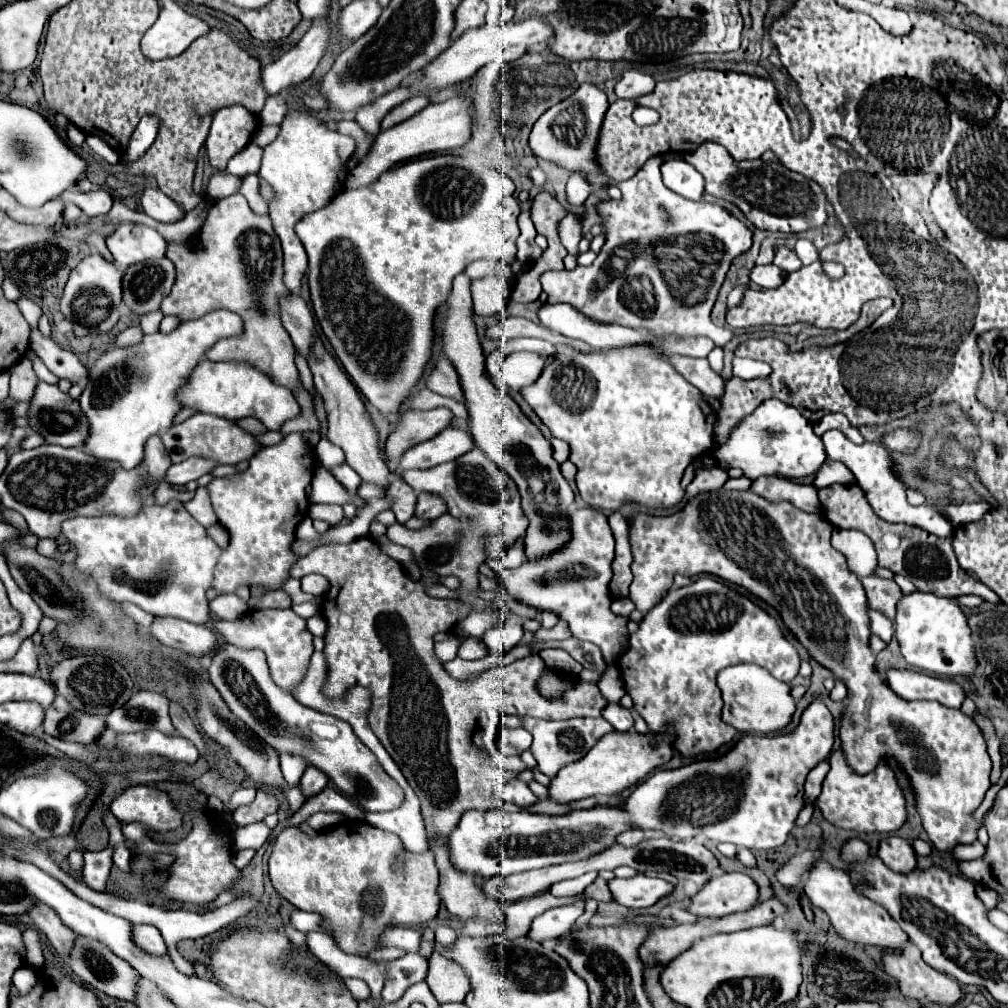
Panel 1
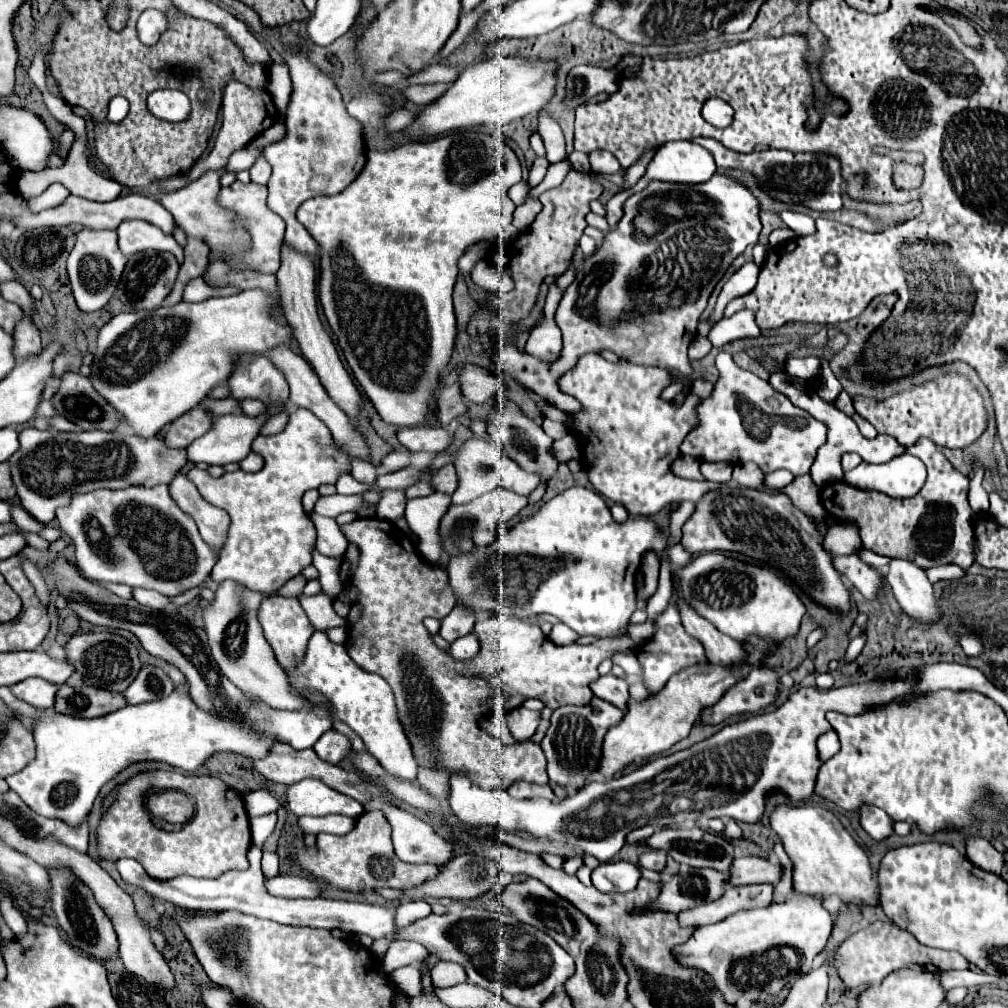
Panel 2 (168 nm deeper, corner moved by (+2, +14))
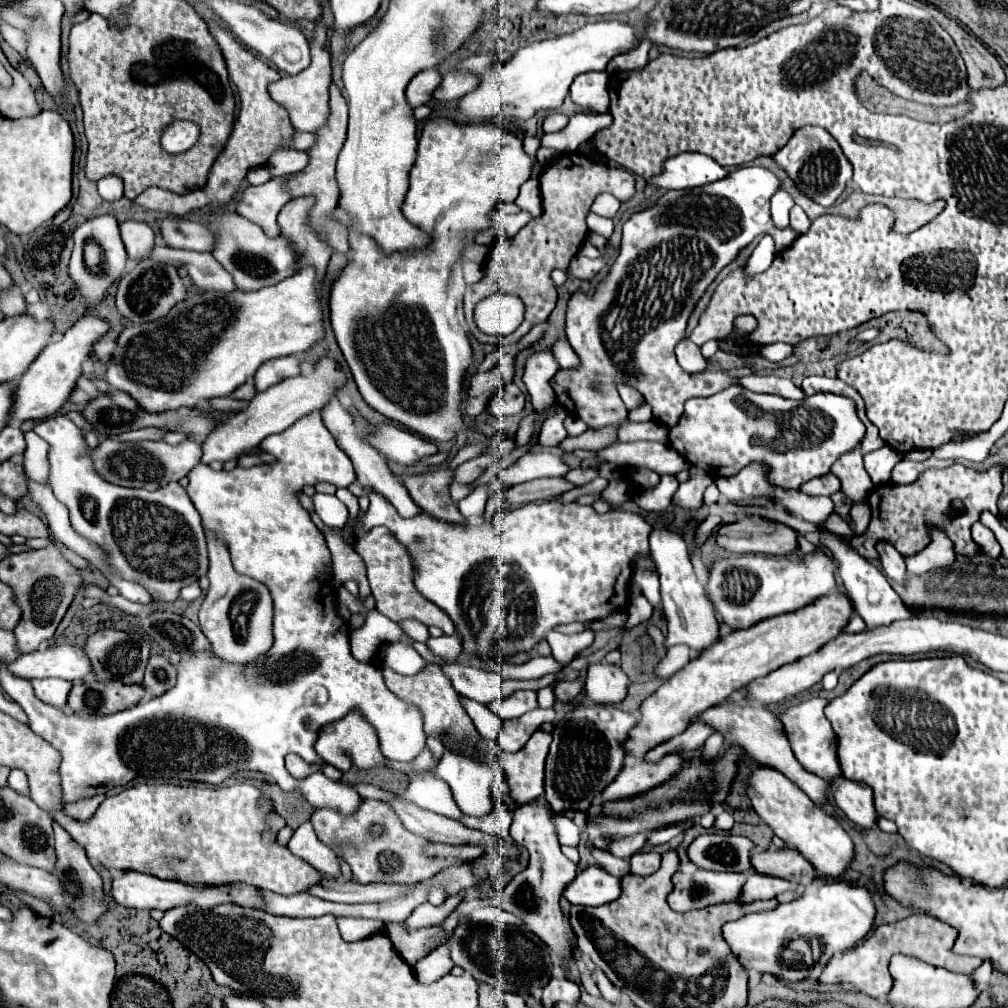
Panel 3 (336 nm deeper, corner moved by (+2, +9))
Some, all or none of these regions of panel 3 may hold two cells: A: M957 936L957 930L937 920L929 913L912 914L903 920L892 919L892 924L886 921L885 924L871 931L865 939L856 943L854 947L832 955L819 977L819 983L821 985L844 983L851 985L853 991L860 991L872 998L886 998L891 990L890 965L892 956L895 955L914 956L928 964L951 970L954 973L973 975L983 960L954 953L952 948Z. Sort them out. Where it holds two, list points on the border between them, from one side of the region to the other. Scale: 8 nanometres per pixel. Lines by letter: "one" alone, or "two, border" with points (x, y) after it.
A: one

